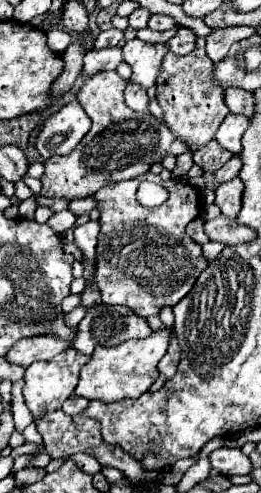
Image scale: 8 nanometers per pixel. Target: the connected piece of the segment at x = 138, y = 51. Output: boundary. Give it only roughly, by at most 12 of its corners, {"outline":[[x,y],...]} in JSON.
{"outline":[[138,38],[124,46],[130,80],[142,88],[156,82],[166,44]]}

